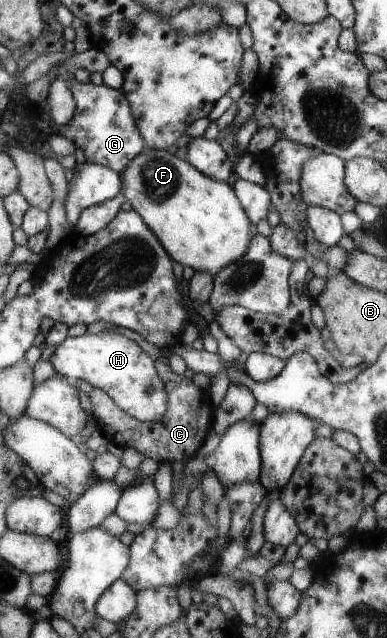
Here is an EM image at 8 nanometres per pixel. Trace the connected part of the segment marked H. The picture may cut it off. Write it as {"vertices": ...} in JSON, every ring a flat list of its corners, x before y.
{"vertices":[[110,332,67,337,48,351,48,362,62,378,74,383,85,381,104,390,121,411,142,423,157,422,166,415,168,394,165,383,156,372,156,362,130,338]]}

